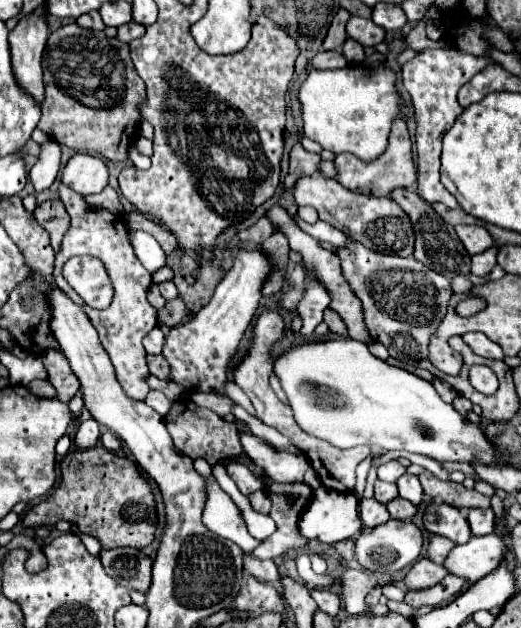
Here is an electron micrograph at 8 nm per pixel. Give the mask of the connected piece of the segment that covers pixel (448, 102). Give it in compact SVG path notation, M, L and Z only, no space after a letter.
M445 48L445 50L423 50L417 58L409 60L403 66L403 86L409 92L411 104L413 104L413 116L417 122L415 128L415 144L417 144L417 170L419 170L419 186L417 186L417 194L427 200L427 202L443 202L447 208L457 208L457 200L455 196L441 184L439 180L439 156L441 156L441 140L445 136L445 132L453 126L455 118L463 112L463 108L457 102L457 92L463 84L467 84L477 72L485 70L485 66L489 66L493 62L489 62L485 56L473 56L469 52L457 50L457 48Z

